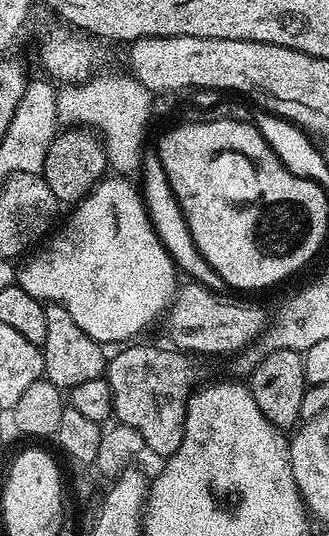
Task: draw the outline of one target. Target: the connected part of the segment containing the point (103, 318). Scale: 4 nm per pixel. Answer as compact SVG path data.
M111 174L100 180L85 199L70 209L71 217L67 225L59 233L56 231L38 251L28 255L22 261L23 268L21 264L17 272L17 283L25 294L33 294L33 298L47 304L65 306L73 322L77 322L77 326L81 326L89 338L104 346L119 346L134 341L142 337L139 335L150 324L158 325L177 291L175 263L153 230L140 189L136 185L134 188L127 180L130 179L119 174Z

